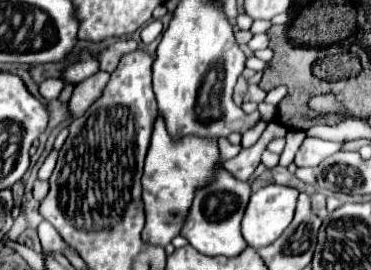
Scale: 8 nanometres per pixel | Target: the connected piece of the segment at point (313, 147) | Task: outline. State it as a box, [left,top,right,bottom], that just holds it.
[295,137,341,167]

